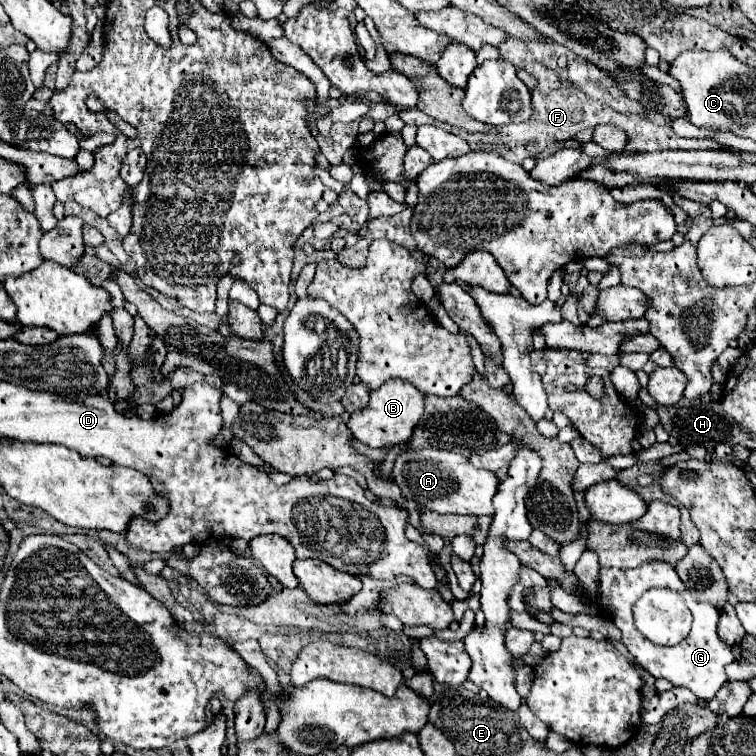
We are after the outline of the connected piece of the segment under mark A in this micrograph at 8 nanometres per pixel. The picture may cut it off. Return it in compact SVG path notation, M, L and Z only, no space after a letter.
M408 448L394 464L394 480L408 500L424 504L440 514L494 514L492 498L498 492L498 476L490 470L474 468L464 456L446 450L412 450Z

